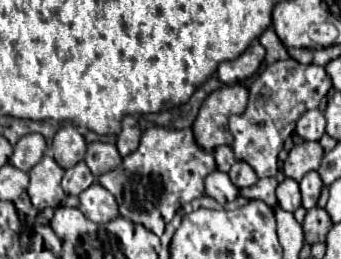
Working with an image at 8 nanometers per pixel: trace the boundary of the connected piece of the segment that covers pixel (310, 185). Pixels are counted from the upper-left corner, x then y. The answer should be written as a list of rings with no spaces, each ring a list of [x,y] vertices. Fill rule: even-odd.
[[[308,172],[302,180],[300,180],[300,190],[302,190],[302,206],[306,210],[314,208],[320,192],[322,192],[322,180],[318,176],[318,172]]]

